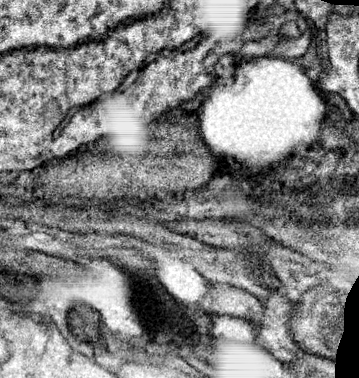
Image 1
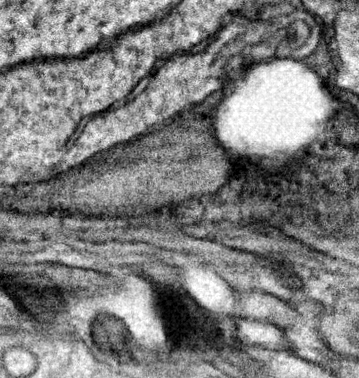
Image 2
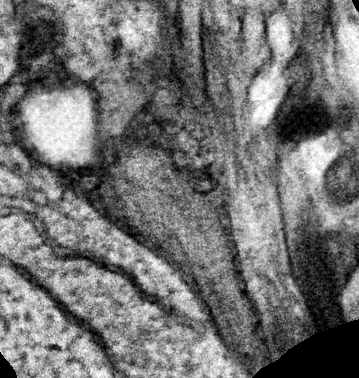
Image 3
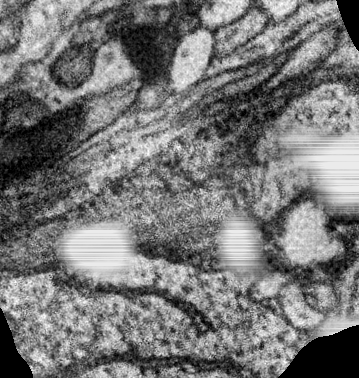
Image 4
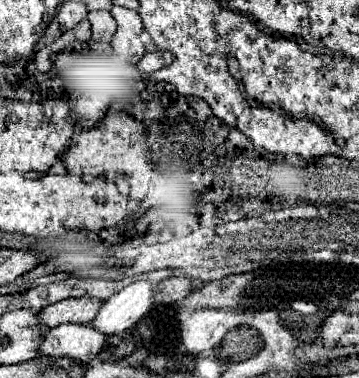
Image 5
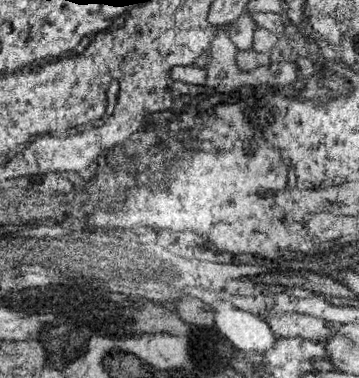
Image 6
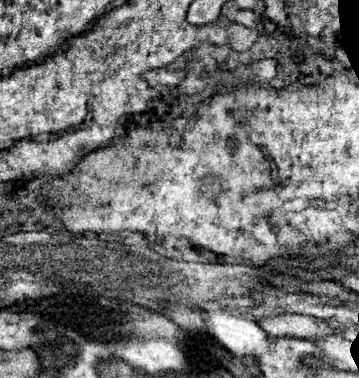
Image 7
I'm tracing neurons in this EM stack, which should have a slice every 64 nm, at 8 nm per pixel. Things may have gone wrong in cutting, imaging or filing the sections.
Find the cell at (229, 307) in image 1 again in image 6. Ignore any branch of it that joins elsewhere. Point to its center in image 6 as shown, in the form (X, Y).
(283, 325)

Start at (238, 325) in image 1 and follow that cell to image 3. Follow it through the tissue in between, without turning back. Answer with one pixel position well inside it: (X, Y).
(279, 30)

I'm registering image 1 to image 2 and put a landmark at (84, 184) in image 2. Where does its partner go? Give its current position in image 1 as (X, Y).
(68, 174)

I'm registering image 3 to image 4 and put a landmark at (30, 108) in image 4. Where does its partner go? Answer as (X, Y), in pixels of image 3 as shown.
(345, 237)

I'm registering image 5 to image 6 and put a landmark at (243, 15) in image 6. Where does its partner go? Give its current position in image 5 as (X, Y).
(105, 2)

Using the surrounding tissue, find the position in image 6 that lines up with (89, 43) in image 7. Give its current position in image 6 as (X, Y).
(109, 40)

